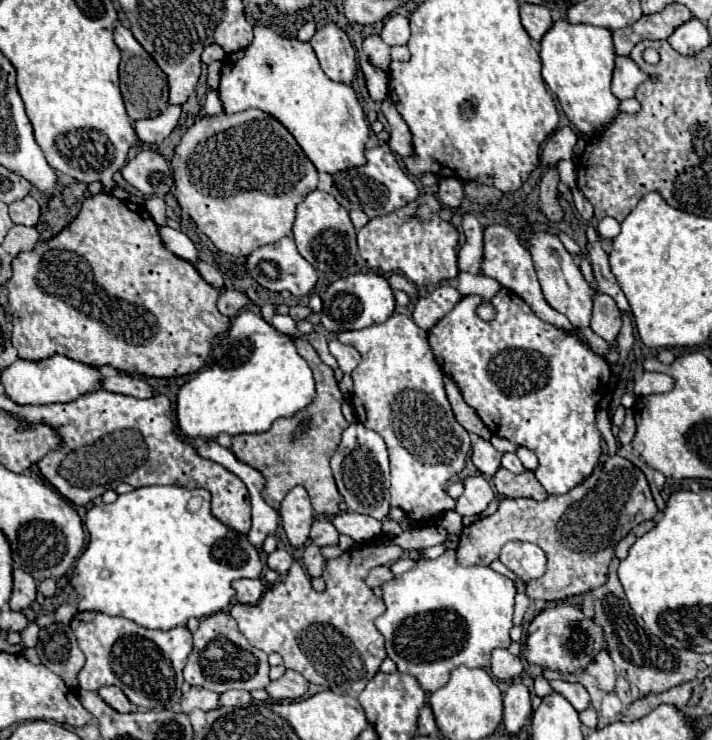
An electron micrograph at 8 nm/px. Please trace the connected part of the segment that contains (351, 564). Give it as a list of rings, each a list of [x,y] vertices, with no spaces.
[[[373,540],[369,548],[361,544],[335,560],[327,560],[323,568],[327,592],[315,592],[307,572],[299,562],[293,562],[287,578],[271,586],[257,604],[235,604],[229,614],[251,646],[265,654],[279,652],[285,668],[297,670],[311,684],[321,684],[335,694],[357,696],[387,658],[383,636],[373,624],[385,612],[385,604],[363,578],[371,568],[395,562],[403,554],[405,550],[399,546],[377,544]]]

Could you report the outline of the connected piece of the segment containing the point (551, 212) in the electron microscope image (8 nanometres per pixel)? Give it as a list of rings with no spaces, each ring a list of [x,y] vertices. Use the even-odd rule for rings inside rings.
[[[555,168],[545,170],[541,184],[539,184],[539,210],[551,220],[551,222],[561,222],[563,220],[563,208],[557,202],[557,184],[559,184],[559,172]]]

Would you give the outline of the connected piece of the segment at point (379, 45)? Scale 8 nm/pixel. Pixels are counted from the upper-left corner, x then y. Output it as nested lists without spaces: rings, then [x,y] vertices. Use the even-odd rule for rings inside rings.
[[[367,36],[363,40],[363,52],[375,68],[379,68],[383,72],[389,72],[389,64],[391,64],[389,46],[379,36]]]

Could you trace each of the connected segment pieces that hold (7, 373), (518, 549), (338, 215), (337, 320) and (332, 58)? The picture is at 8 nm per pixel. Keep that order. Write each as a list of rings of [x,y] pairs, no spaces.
[[[55,354],[45,360],[17,360],[11,366],[7,366],[1,372],[1,382],[5,388],[5,394],[19,406],[43,406],[43,404],[55,404],[55,402],[73,402],[79,396],[95,390],[101,384],[101,372],[99,368],[75,362],[67,356]]]
[[[509,542],[501,550],[499,558],[509,570],[513,570],[523,582],[539,578],[545,574],[547,558],[537,544],[529,542]]]
[[[315,190],[305,196],[305,200],[297,206],[297,220],[293,224],[293,234],[297,248],[301,256],[313,264],[317,270],[325,274],[337,274],[347,276],[349,268],[355,266],[355,256],[357,256],[357,240],[355,240],[355,226],[351,224],[349,212],[331,198],[331,194]]]
[[[375,272],[353,274],[333,282],[323,296],[321,324],[327,332],[345,332],[345,330],[363,330],[373,324],[385,322],[395,310],[395,298],[389,282]]]
[[[327,24],[315,32],[311,38],[311,46],[317,54],[317,60],[323,72],[343,84],[351,84],[357,72],[355,48],[351,46],[345,32],[333,24]]]

